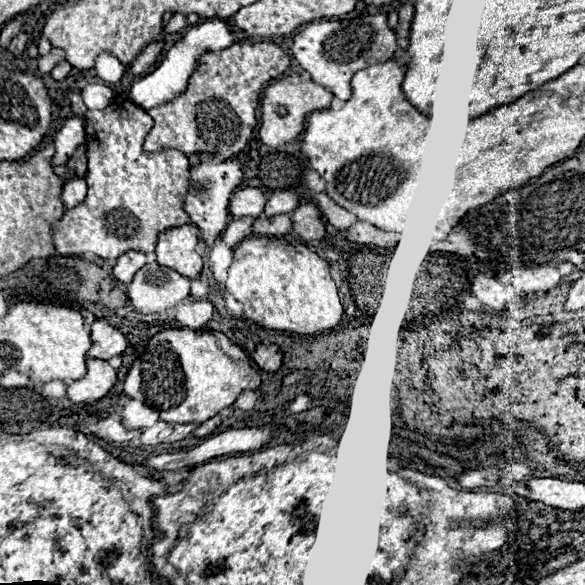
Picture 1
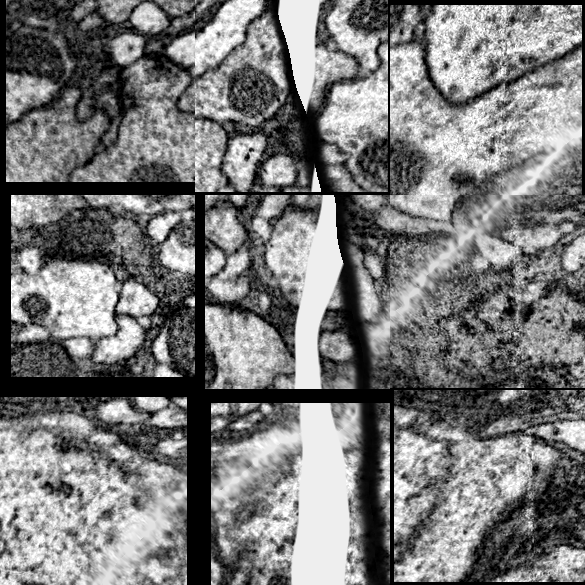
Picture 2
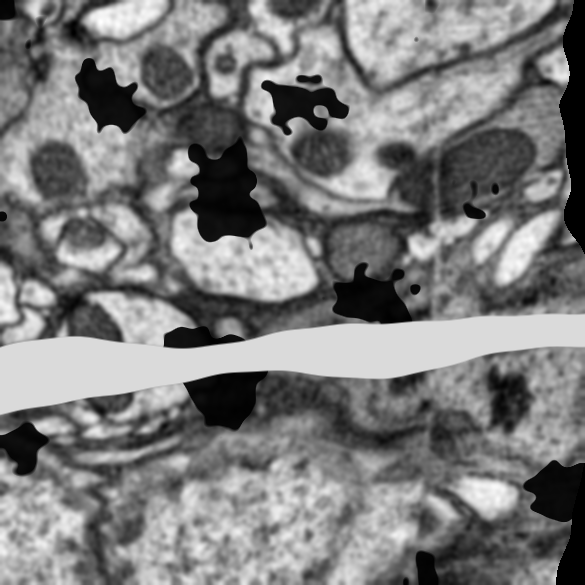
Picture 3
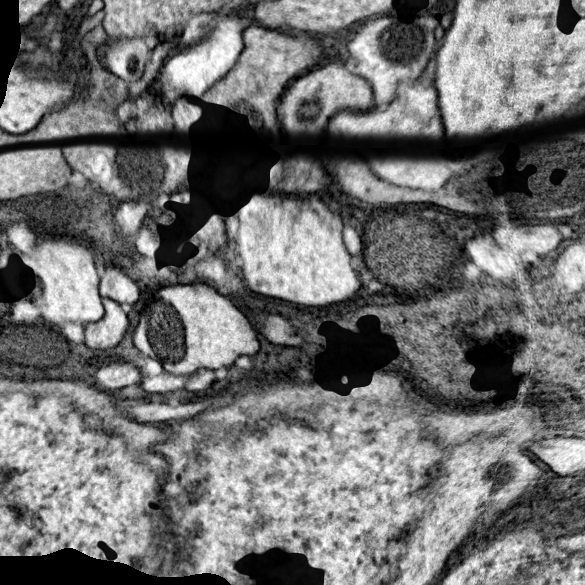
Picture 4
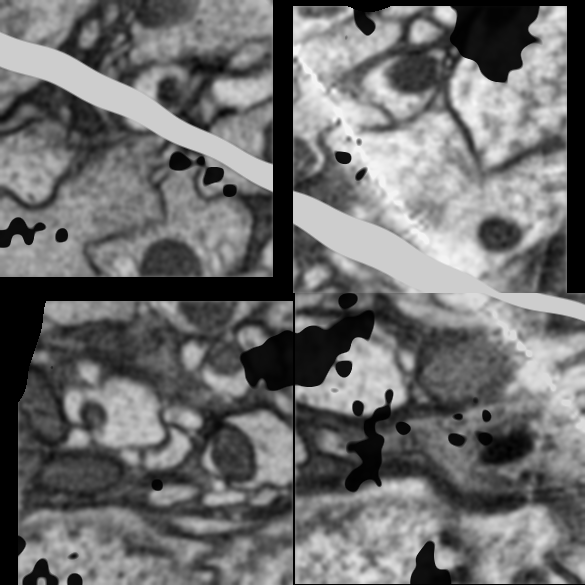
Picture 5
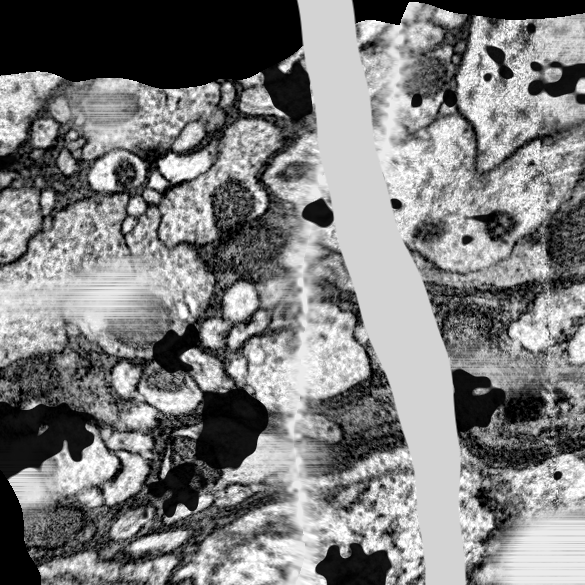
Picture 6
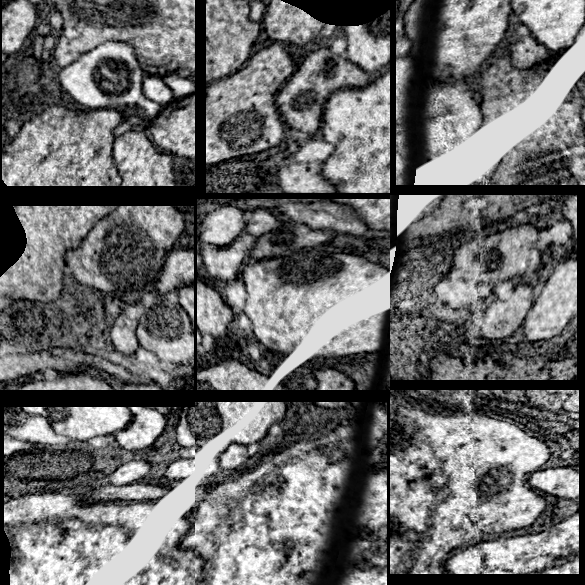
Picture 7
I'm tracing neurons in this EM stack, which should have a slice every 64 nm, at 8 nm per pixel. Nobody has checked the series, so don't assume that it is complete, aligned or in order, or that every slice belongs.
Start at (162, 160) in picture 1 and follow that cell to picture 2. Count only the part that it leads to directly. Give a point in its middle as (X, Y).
(169, 157)

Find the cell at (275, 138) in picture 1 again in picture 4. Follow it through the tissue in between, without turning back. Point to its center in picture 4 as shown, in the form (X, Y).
(305, 113)

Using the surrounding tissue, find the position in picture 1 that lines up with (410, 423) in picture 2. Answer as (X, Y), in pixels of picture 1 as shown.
(402, 461)

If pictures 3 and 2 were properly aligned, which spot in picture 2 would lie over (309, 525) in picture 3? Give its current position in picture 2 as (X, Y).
(412, 485)

